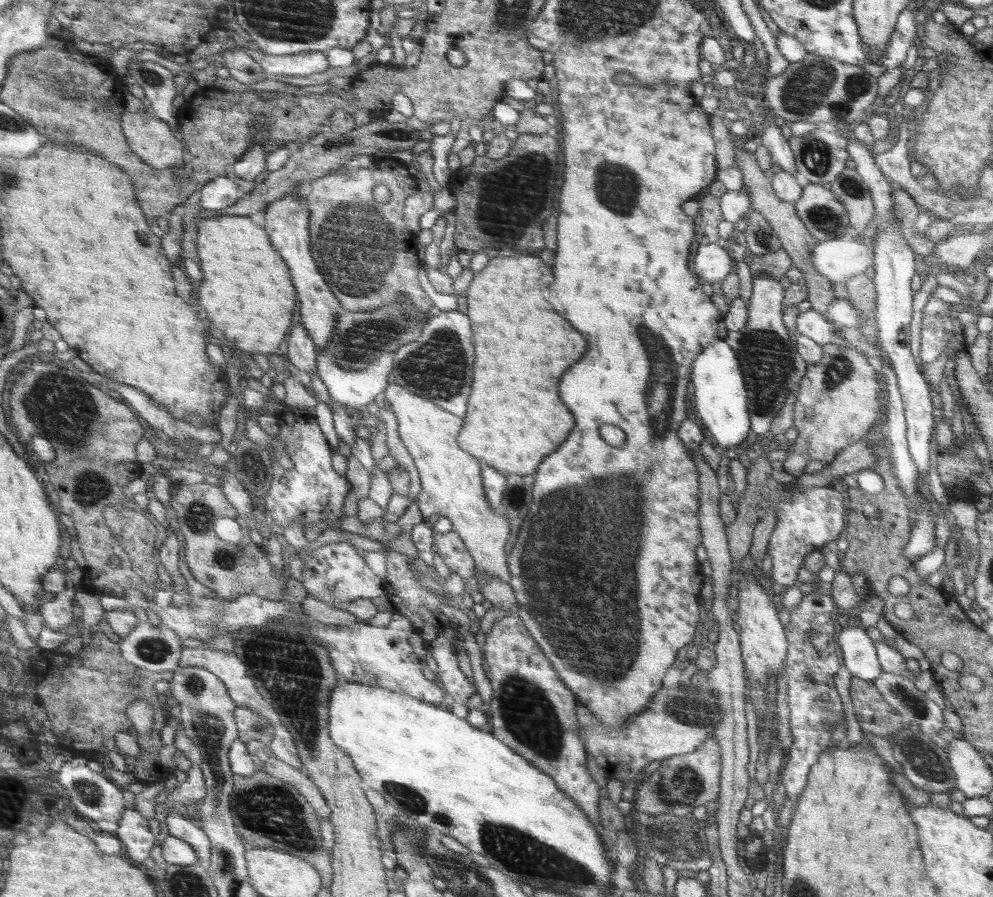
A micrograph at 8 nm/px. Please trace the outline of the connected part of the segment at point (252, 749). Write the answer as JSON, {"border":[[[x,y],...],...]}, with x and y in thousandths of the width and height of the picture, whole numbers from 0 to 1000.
{"border":[[[259,827],[249,828],[251,842],[259,854],[259,858],[266,858],[272,865],[276,865],[298,877],[298,881],[308,890],[310,896],[318,903],[321,914],[331,912],[334,905],[329,891],[321,878],[316,876],[315,868],[304,862],[299,855],[292,854],[291,851],[284,849],[271,832],[260,829]]]}

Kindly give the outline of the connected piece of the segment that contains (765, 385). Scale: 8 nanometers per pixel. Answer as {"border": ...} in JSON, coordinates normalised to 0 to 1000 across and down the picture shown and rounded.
{"border":[[[763,307],[758,310],[757,331],[753,342],[753,357],[750,366],[734,370],[729,378],[741,394],[749,420],[749,433],[753,444],[753,462],[755,462],[755,479],[767,485],[777,476],[779,466],[783,464],[792,444],[803,439],[807,426],[813,415],[812,402],[804,397],[803,386],[792,372],[788,361],[788,334],[790,321],[784,312],[775,307]]]}

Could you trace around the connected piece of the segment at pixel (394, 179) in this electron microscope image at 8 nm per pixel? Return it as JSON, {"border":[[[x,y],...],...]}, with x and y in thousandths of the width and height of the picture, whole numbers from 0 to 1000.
{"border":[[[380,176],[371,187],[350,193],[336,192],[314,202],[308,229],[314,241],[311,256],[314,259],[315,287],[331,315],[345,346],[369,348],[387,340],[397,339],[402,331],[412,332],[421,346],[433,346],[437,341],[433,323],[425,314],[426,285],[421,264],[409,252],[407,226],[411,219],[422,214],[421,193],[397,176]]]}

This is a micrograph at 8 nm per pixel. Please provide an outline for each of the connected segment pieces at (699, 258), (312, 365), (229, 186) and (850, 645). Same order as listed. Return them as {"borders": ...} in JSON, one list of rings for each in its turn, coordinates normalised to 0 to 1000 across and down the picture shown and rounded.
{"borders":[[[[722,270],[704,273],[699,285],[699,301],[709,314],[719,315],[729,312],[737,303],[734,279]]],[[[302,352],[301,358],[292,368],[289,379],[289,386],[285,394],[290,401],[310,419],[312,416],[318,416],[319,386],[304,363]]],[[[226,195],[217,198],[204,210],[201,225],[207,234],[226,234],[240,226],[244,216],[242,207]]],[[[864,695],[849,700],[844,709],[844,718],[848,725],[848,738],[858,755],[870,759],[882,759],[889,749],[883,735],[882,721],[874,710],[872,700],[866,700]]]]}

